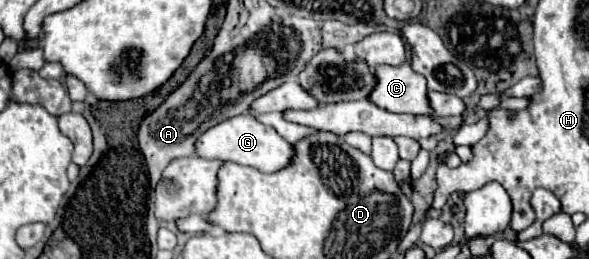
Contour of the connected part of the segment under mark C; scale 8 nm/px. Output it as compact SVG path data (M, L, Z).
M408 62L404 66L378 66L376 86L368 100L388 112L408 112L408 114L432 114L428 110L424 76L416 74Z

